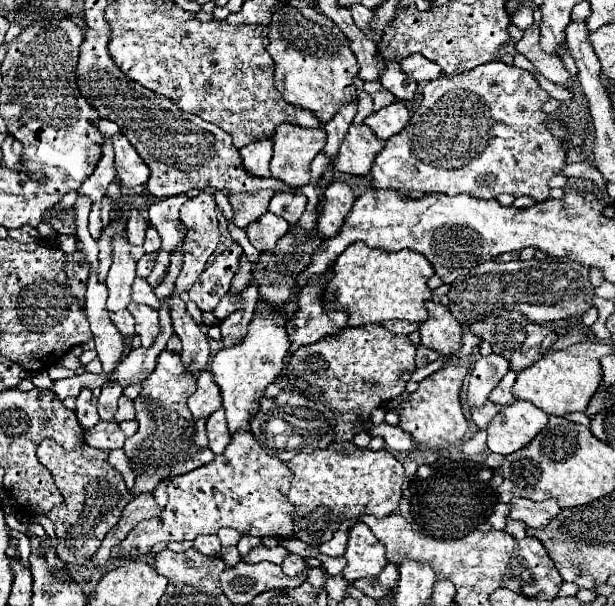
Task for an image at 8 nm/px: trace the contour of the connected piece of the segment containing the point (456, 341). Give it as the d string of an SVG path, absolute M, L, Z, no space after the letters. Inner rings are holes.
M428 301L428 321L420 325L420 345L426 345L428 349L438 351L442 357L450 359L456 355L462 347L462 327L460 323L452 317L448 307Z

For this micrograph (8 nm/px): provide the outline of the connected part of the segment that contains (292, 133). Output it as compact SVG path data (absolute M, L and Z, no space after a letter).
M278 125L274 135L274 157L270 171L274 179L298 189L310 181L310 163L326 145L324 129L302 129L298 125Z

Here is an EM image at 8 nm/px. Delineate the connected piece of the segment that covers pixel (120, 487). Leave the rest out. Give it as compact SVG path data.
M54 439L38 445L38 461L52 473L64 501L50 509L48 519L56 527L56 553L68 567L88 567L106 533L118 523L122 509L132 501L122 475L108 463L108 451L82 443L74 451L62 449Z

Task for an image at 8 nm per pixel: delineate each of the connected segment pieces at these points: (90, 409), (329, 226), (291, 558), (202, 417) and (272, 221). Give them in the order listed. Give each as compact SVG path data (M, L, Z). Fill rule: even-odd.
M84 387L76 399L76 417L80 421L80 427L84 431L92 429L96 423L98 423L98 413L96 413L96 407L90 405L90 397L92 397L92 389Z
M330 183L326 187L326 201L318 219L318 231L324 237L338 235L354 201L356 201L356 195L346 183Z
M288 553L286 559L282 561L282 571L288 575L288 577L296 577L298 573L302 573L302 569L306 567L304 559L300 555L294 555L294 553Z
M202 371L198 375L198 387L194 395L188 399L188 409L192 411L194 423L196 423L196 433L194 433L194 443L198 449L208 447L208 437L206 437L206 421L212 411L222 407L222 399L218 393L218 387L214 385L214 377L210 371Z
M266 213L258 221L250 223L246 227L246 233L248 233L250 243L258 251L266 251L266 249L272 249L276 245L276 241L288 231L288 227L290 225L286 223L286 219L282 219L274 213Z

